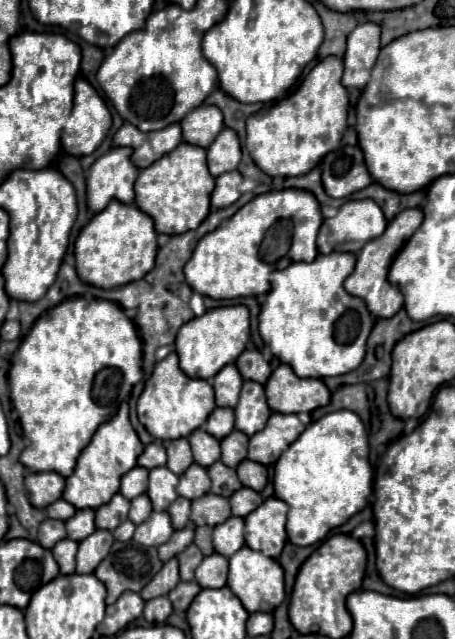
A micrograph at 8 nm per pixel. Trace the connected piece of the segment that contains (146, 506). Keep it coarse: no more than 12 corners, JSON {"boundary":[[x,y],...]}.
{"boundary":[[148,495],[132,499],[132,523],[144,523],[152,513]]}

